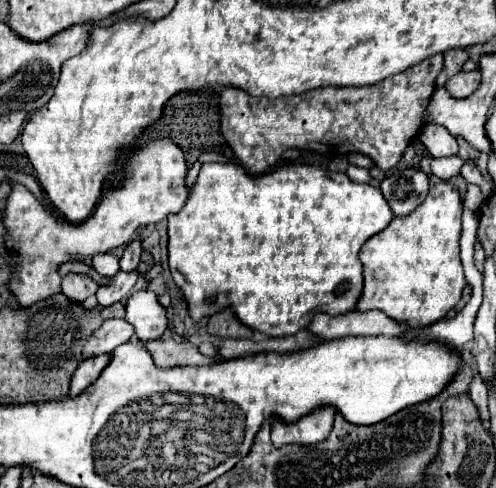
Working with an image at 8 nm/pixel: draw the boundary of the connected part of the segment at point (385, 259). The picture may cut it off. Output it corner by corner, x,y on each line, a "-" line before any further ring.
448,182
430,186
424,204
406,218
394,218
388,228
362,246
364,290
356,310
382,310
388,318
402,322
408,328
426,328
446,318
460,302
466,286
458,246
460,222
462,198
458,190

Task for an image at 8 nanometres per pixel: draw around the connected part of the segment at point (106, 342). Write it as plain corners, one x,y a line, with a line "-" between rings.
104,320
102,326
92,332
84,346
84,358
96,354
110,354
116,346
128,342
134,336
134,328
126,320

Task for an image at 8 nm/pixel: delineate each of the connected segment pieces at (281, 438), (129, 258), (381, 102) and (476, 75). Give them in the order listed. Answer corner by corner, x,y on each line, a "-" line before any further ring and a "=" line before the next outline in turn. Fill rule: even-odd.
318,408
314,414
300,418
296,424
282,424
280,420
272,422
272,444
282,448
286,444
314,446
328,438
334,424
334,408
=
138,240
132,242
132,244
128,244
128,246
124,248
124,252
122,252
120,268
122,268
124,272
136,270
136,266
138,266
138,262
140,262
140,254
142,254
142,246
140,246
=
436,54
372,86
314,88
298,96
276,100
252,98
244,90
224,88
220,96
222,134
250,174
262,174
272,168
288,148
312,150
318,146
328,146
336,154
362,152
370,156
380,170
390,170
400,162
410,140
424,128
426,106
442,66
444,58
=
458,72
456,76
452,76
446,82
446,90
454,96
454,98
466,98
470,96
480,84
480,72

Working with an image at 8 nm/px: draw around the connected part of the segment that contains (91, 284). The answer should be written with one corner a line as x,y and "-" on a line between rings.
68,274
62,280
62,294
72,300
82,304
90,294
96,294
98,284
94,280
90,280
88,276
80,276
80,274

